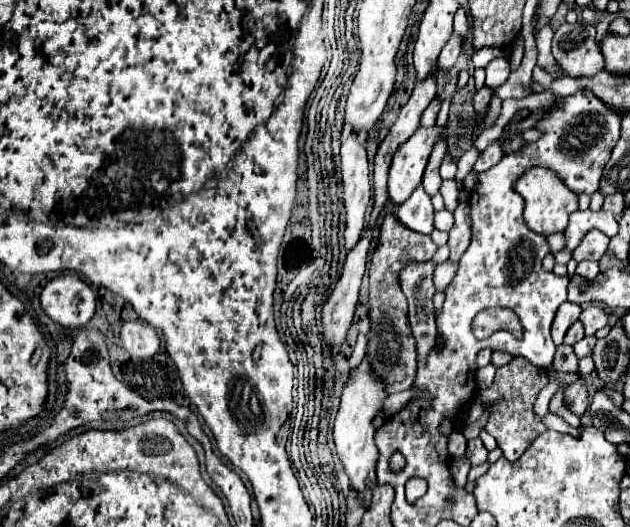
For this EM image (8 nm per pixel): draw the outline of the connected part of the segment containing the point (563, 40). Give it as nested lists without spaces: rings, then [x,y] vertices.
[[[564,23],[556,29],[552,55],[570,77],[592,77],[606,69],[604,55],[596,43],[596,25]]]

